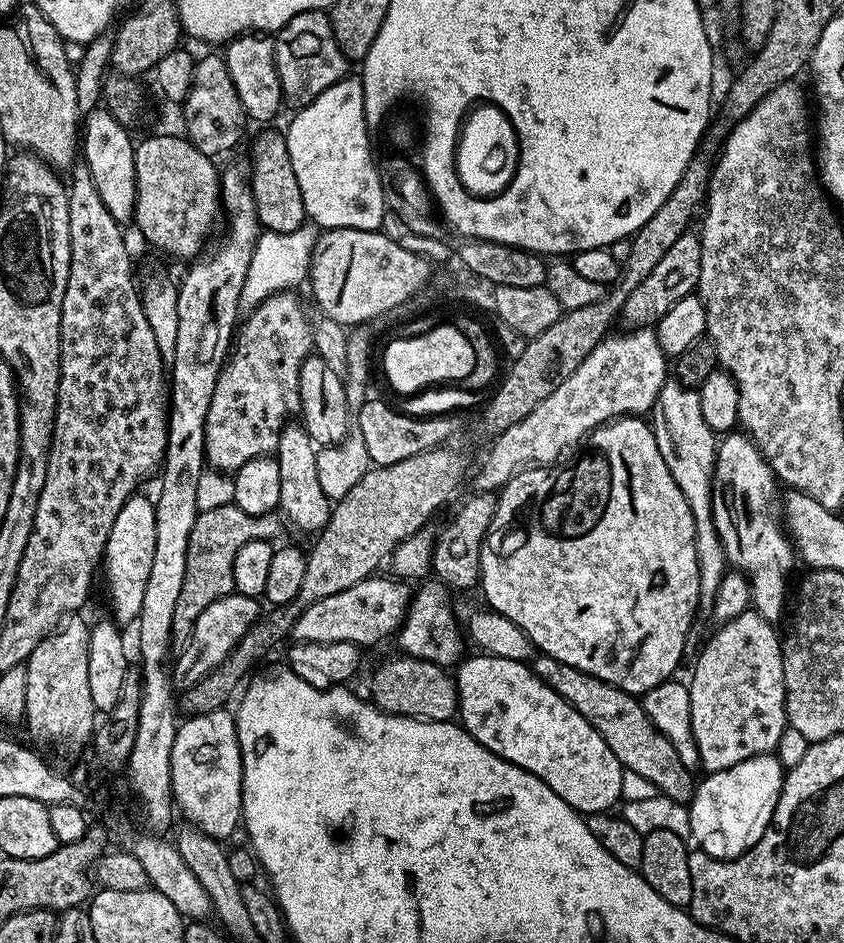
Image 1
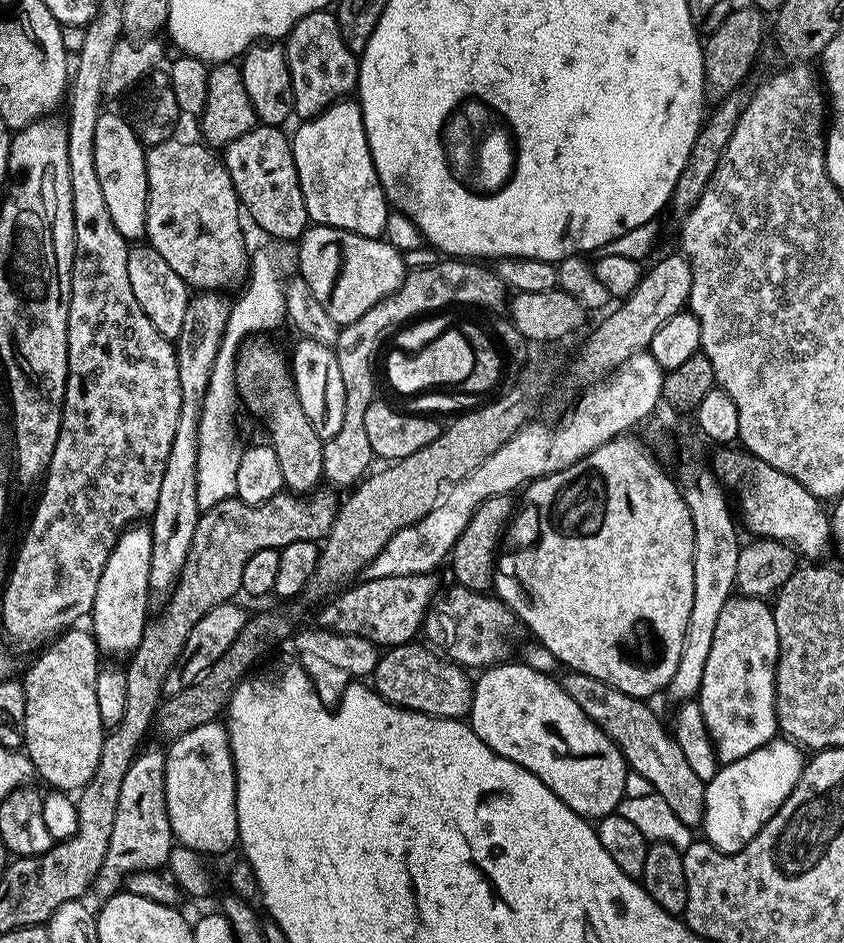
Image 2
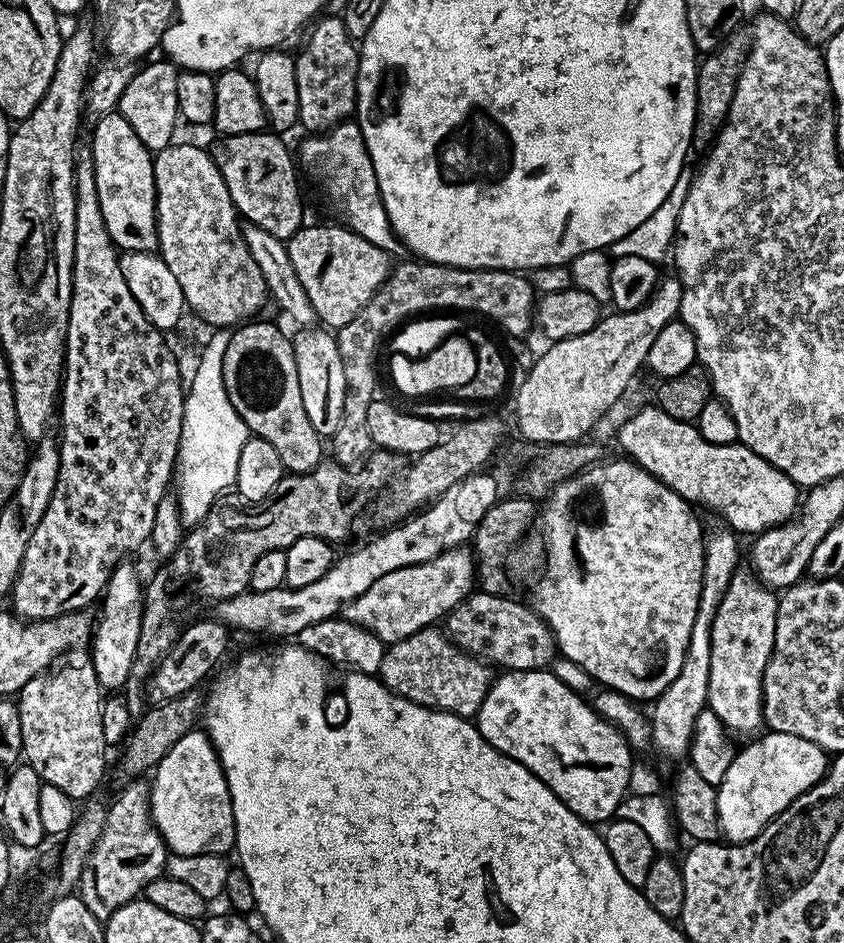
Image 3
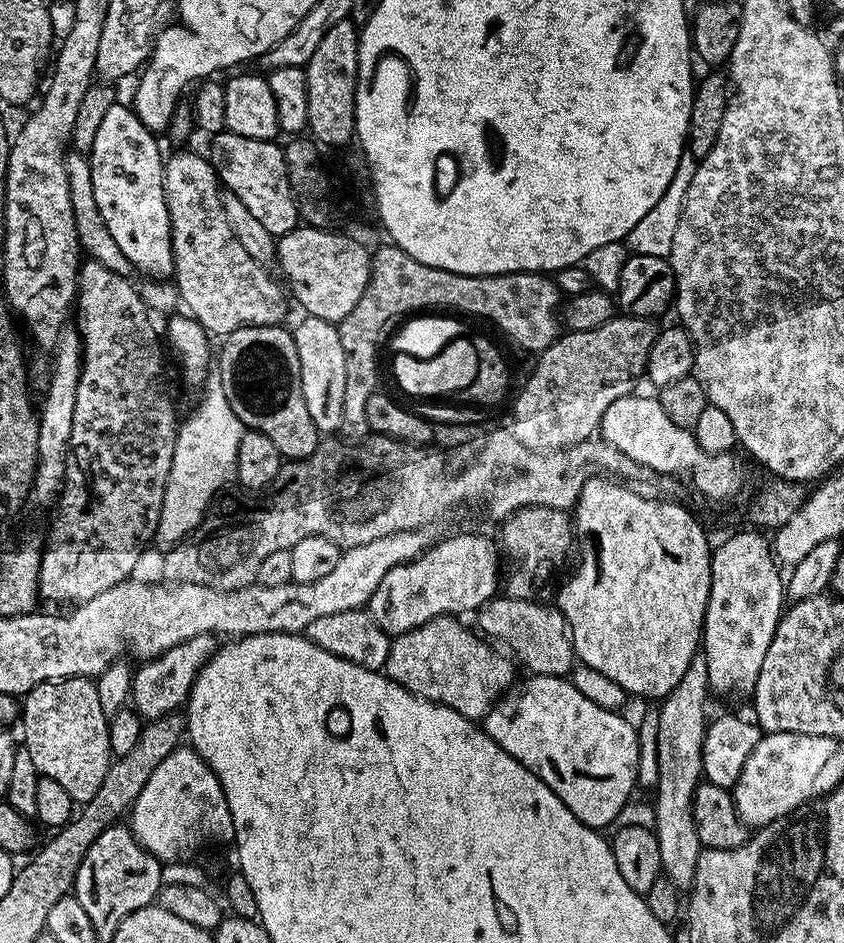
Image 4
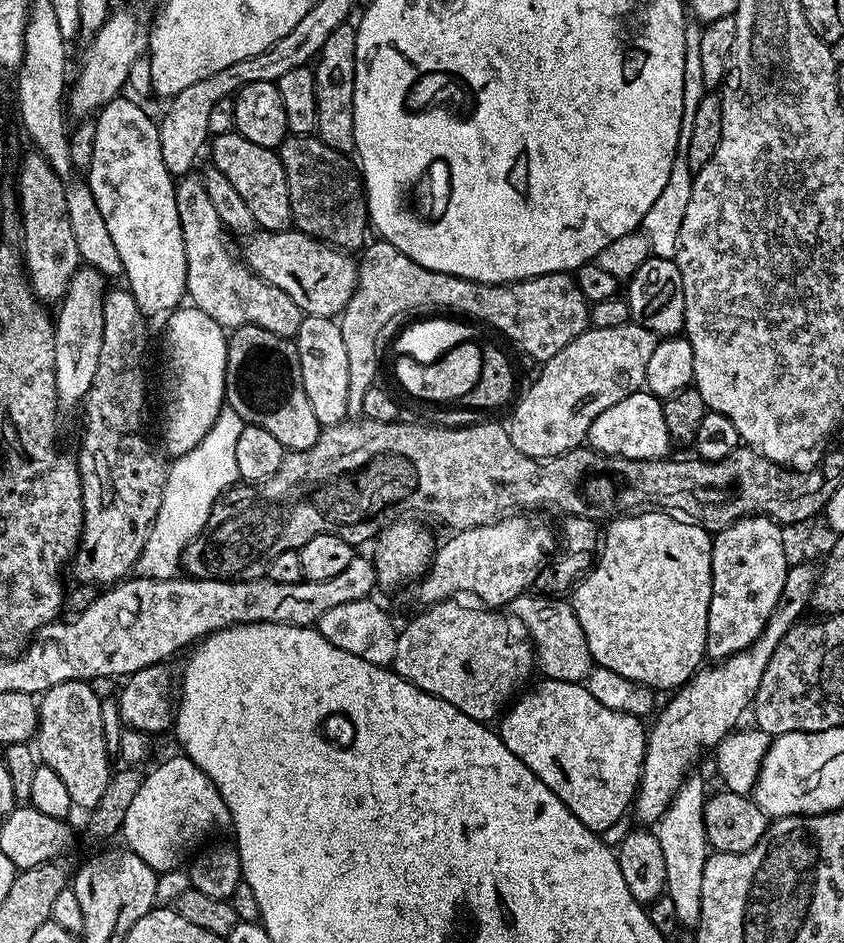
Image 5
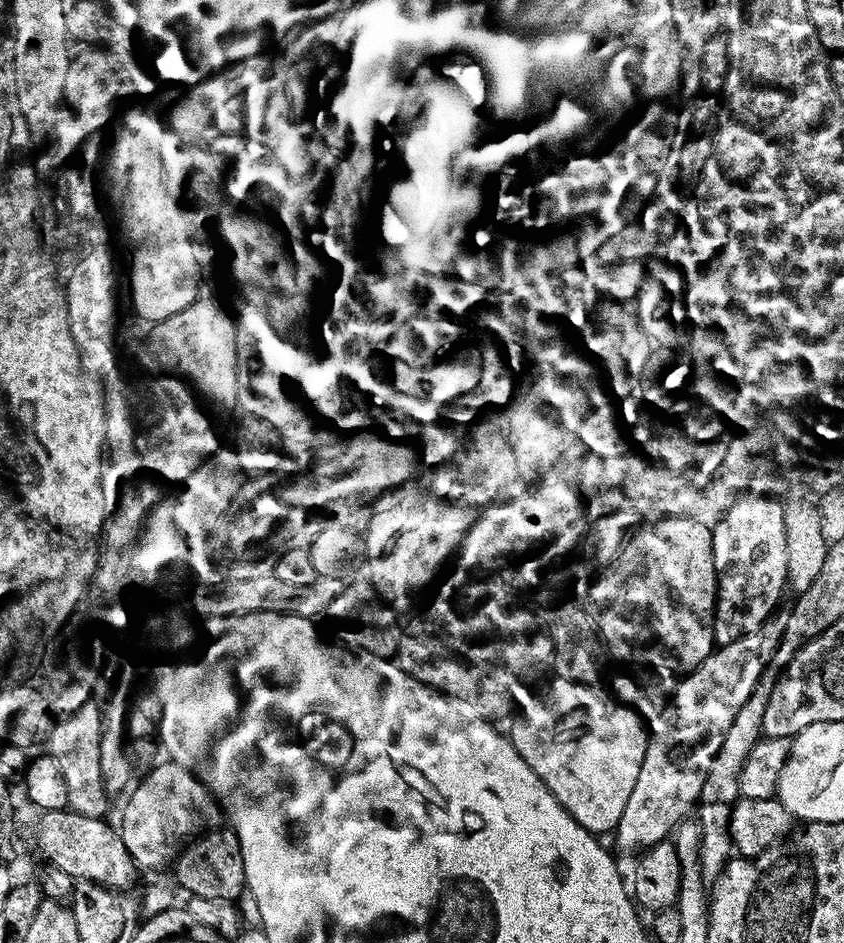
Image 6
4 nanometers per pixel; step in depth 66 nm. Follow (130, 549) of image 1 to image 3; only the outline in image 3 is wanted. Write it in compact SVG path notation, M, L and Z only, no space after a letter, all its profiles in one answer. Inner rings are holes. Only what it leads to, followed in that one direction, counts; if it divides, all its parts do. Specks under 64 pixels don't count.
M121 562L112 569L112 576L108 579L108 584L105 585L102 599L98 604L98 607L100 607L100 621L97 624L95 621L94 635L90 640L90 645L92 644L90 662L94 666L100 687L104 690L120 690L127 685L130 678L130 666L134 662L134 650L138 650L138 634L142 626L145 589L142 584L140 588L140 576L136 573L135 566L128 563Z

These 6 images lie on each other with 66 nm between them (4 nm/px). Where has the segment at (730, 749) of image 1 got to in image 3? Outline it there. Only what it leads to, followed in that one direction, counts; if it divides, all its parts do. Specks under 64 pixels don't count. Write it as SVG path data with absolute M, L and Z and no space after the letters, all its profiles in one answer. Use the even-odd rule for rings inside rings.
M737 570L726 586L722 600L718 602L718 612L714 614L714 626L710 634L710 686L706 708L718 716L729 733L737 732L740 736L751 737L765 727L762 682L766 662L770 662L770 654L774 650L777 599L777 593L760 583L751 571Z

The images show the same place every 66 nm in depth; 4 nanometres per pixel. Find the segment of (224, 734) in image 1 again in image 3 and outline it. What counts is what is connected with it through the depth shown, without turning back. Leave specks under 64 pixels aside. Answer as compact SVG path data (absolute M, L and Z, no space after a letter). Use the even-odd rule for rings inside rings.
M193 730L180 738L154 768L150 780L152 821L160 837L174 855L224 856L236 847L234 806L214 746L203 730Z

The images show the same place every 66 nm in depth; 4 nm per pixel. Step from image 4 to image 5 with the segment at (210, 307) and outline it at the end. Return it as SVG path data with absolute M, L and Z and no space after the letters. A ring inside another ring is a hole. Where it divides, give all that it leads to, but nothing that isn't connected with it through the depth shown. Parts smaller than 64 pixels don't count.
M199 175L179 177L176 205L182 226L182 242L186 246L187 299L195 308L202 310L202 314L210 314L210 318L214 318L214 322L221 324L225 330L253 324L262 326L262 330L283 333L288 315L296 308L294 298L290 298L290 294L282 294L278 286L251 272L243 259L232 253L224 223L210 203L210 196L206 194L206 186Z

